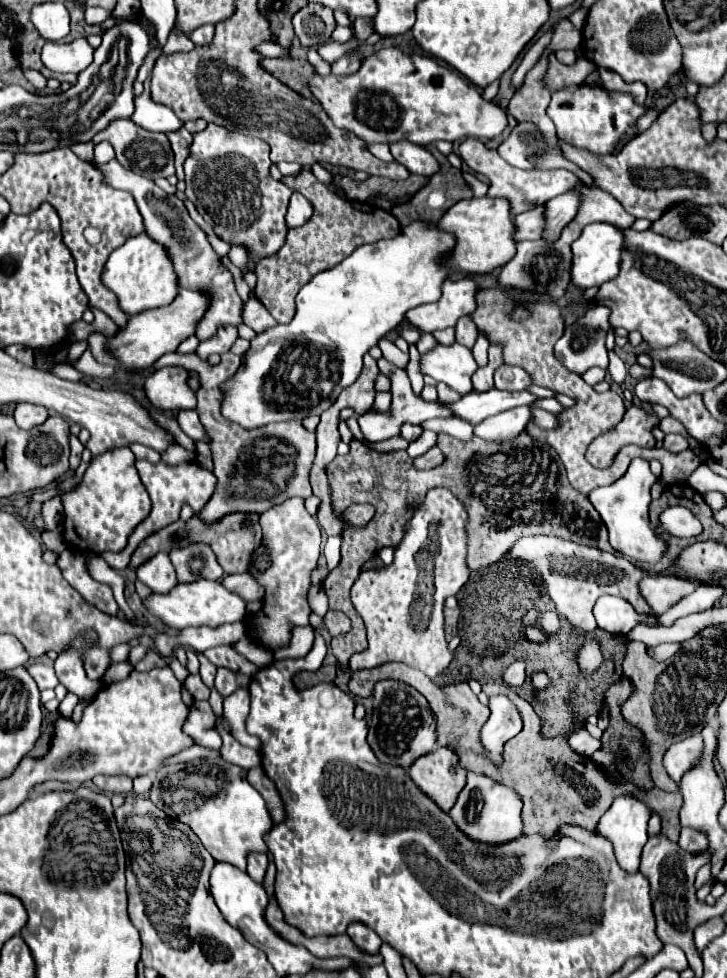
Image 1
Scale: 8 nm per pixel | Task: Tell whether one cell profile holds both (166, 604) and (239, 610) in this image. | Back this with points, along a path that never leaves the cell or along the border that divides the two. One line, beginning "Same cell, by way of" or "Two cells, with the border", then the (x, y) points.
Same cell, by way of (180, 609), (200, 618)

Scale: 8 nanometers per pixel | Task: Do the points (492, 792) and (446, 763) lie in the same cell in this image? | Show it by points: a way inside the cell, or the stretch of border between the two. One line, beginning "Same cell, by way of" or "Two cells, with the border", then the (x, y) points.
Two cells, with the border (448, 813), (453, 808), (453, 805), (455, 805), (459, 793), (463, 790), (463, 787), (465, 787), (466, 785), (466, 776), (468, 775), (468, 772)

